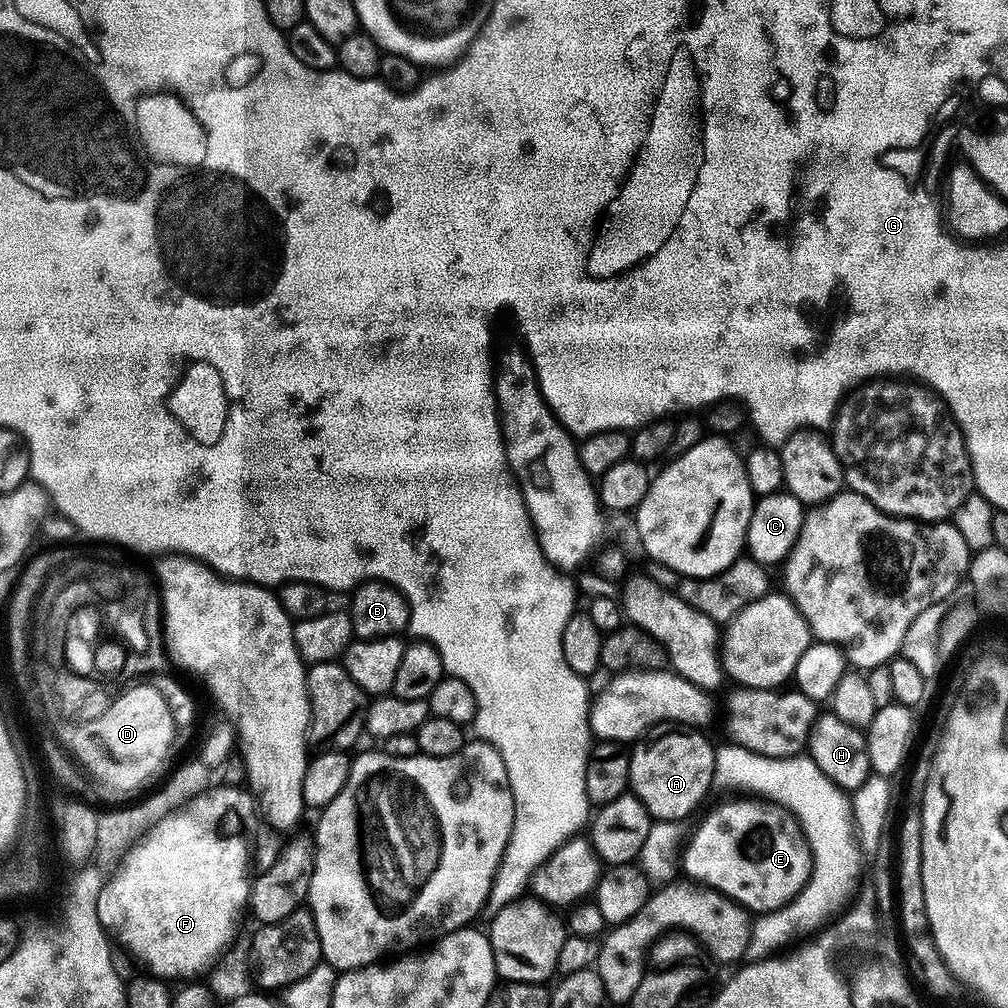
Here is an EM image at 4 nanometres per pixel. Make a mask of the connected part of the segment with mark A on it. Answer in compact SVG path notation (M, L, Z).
M661 724L651 732L635 741L630 752L630 778L628 787L631 795L637 796L646 806L646 810L657 820L687 821L687 816L699 806L708 791L713 791L714 762L716 761L716 748L706 737L701 729L696 726L682 724Z

